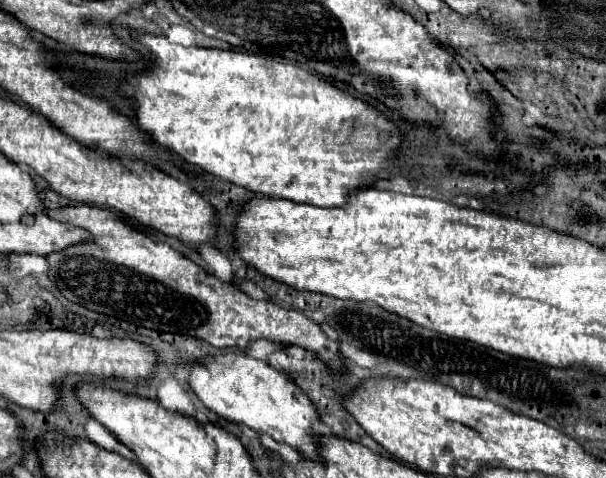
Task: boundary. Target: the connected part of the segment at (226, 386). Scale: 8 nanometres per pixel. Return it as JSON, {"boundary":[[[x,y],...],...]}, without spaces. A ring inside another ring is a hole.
{"boundary":[[[244,351],[206,357],[190,365],[188,383],[206,407],[226,421],[246,425],[256,433],[266,433],[276,441],[284,441],[308,459],[318,457],[316,433],[312,429],[312,421],[318,419],[316,407],[290,377],[276,371],[266,361],[254,359]],[[266,411],[270,413],[266,415]]]}

